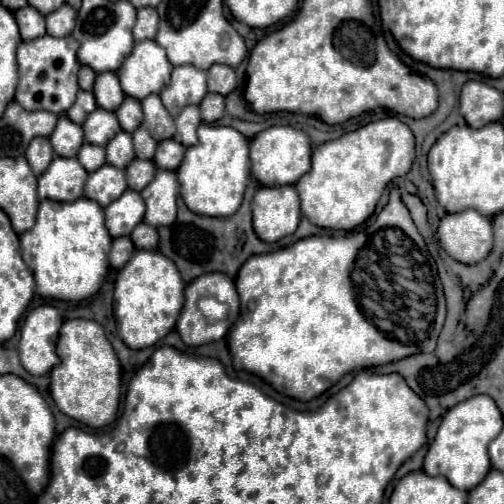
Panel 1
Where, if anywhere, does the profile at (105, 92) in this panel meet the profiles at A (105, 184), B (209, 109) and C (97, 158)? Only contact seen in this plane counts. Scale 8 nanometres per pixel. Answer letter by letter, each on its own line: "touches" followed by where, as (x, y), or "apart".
A: apart
B: apart
C: apart

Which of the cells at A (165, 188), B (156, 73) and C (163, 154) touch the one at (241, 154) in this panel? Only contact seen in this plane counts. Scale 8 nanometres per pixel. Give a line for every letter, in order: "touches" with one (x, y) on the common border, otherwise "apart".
A: touches (178, 182)
B: apart
C: touches (181, 160)

